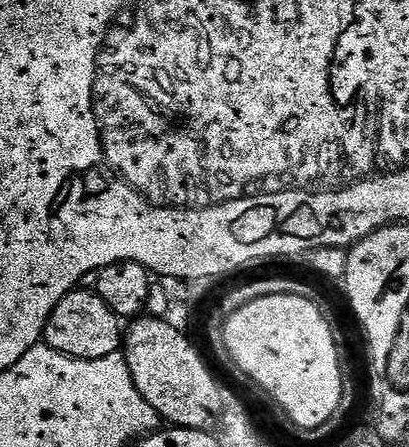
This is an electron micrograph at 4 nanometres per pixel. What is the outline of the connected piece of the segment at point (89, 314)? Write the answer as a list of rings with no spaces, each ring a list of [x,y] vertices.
[[[78,287],[68,293],[49,316],[43,330],[43,341],[68,357],[103,359],[103,355],[111,355],[122,348],[123,321],[115,315],[115,311],[111,311],[111,307],[107,307],[107,303],[103,303],[96,291]]]

